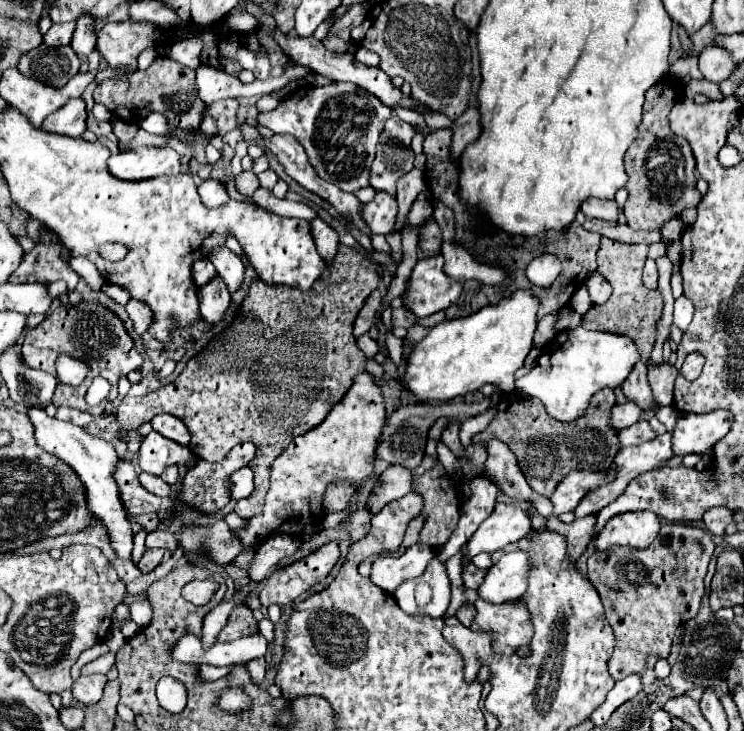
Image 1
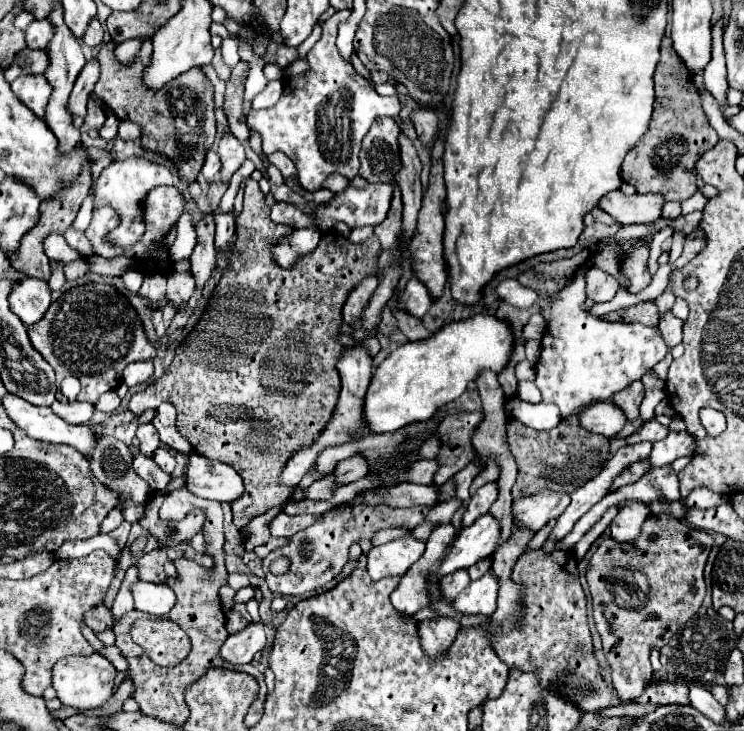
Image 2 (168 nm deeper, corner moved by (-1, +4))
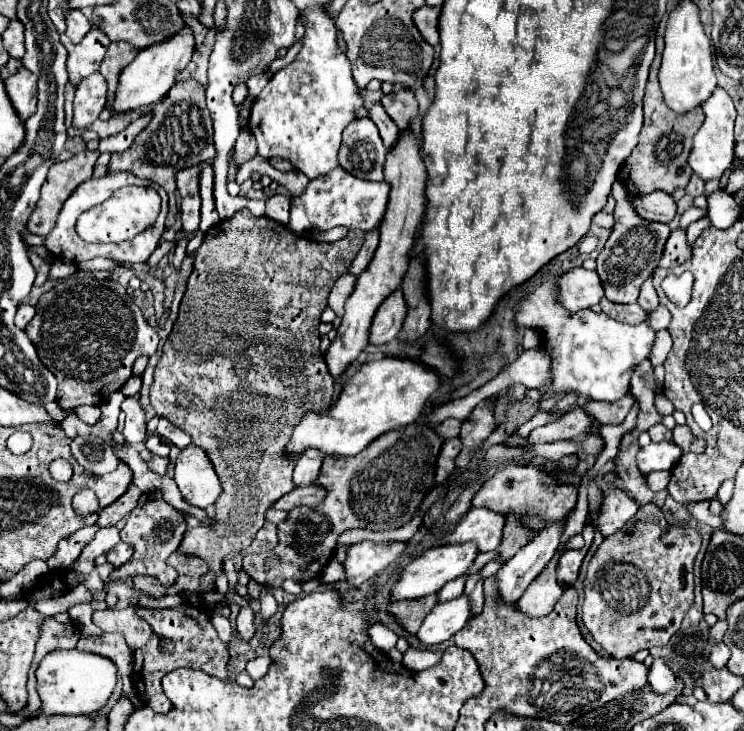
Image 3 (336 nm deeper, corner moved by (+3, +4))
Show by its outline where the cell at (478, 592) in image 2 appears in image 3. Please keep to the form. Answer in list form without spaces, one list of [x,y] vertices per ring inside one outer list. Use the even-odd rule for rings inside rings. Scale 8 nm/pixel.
[[[462,595],[454,601],[438,603],[430,615],[422,621],[416,637],[422,647],[434,647],[450,639],[470,619],[470,597]]]

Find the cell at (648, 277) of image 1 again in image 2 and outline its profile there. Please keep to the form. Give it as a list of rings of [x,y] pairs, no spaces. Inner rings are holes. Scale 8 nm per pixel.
[[[636,249],[630,253],[630,257],[626,257],[626,261],[622,261],[622,273],[626,273],[630,287],[630,293],[640,293],[642,289],[646,289],[650,285],[650,273],[648,273],[648,251],[644,249]]]

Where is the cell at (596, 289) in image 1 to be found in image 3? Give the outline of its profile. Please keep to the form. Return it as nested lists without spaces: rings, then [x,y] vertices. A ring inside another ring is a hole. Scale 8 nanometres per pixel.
[[[578,267],[578,269],[570,269],[568,273],[562,273],[558,279],[558,301],[562,301],[568,313],[590,309],[602,297],[604,297],[604,289],[600,285],[596,271]]]

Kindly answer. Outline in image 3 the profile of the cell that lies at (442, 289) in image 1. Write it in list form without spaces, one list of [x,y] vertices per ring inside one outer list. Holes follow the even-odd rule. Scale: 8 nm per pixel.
[[[394,291],[386,297],[386,301],[378,307],[372,325],[370,325],[370,345],[386,345],[390,343],[398,331],[402,329],[402,321],[406,317],[406,303],[402,297],[402,291]]]

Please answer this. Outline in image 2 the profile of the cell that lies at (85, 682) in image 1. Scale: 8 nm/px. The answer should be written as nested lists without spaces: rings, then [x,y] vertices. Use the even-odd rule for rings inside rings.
[[[92,653],[88,657],[66,657],[54,665],[52,687],[56,689],[58,699],[64,705],[76,709],[94,709],[110,699],[114,677],[116,677],[116,667],[100,653]]]

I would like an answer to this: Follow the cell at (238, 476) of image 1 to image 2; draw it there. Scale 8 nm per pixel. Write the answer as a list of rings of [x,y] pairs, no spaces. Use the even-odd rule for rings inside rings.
[[[192,453],[188,465],[188,489],[204,499],[232,503],[244,493],[244,481],[230,465]]]

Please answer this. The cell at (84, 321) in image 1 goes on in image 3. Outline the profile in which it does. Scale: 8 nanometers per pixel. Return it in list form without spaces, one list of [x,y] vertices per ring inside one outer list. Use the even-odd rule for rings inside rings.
[[[68,277],[54,289],[46,291],[36,303],[36,315],[26,327],[26,335],[32,339],[40,361],[58,379],[58,405],[62,409],[74,409],[80,405],[102,405],[118,391],[132,375],[132,365],[140,355],[154,355],[158,347],[156,331],[146,323],[142,311],[134,305],[128,289],[110,279],[78,279]]]

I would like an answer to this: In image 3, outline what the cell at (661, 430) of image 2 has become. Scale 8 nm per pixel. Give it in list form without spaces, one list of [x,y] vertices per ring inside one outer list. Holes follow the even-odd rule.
[[[658,423],[658,425],[650,427],[650,429],[648,429],[648,433],[650,433],[652,441],[666,441],[666,439],[672,439],[672,431],[670,431],[670,429],[666,429],[662,423]]]

